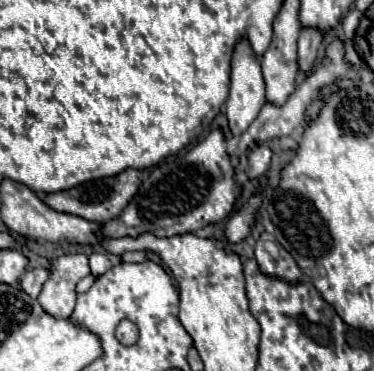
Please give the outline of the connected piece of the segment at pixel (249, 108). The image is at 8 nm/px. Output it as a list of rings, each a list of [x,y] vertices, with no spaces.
[[[242,37],[234,45],[232,69],[230,69],[230,91],[228,91],[228,99],[226,99],[226,105],[224,105],[228,123],[230,123],[230,131],[234,135],[244,133],[248,129],[248,125],[256,119],[256,115],[260,113],[264,103],[266,103],[266,91],[264,91],[264,79],[262,79],[262,71],[260,71],[260,61],[254,55],[248,39]]]

